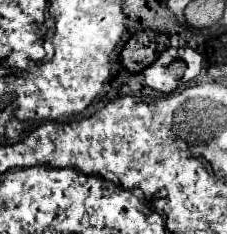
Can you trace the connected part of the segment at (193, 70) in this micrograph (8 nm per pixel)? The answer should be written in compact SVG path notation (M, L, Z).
M185 48L182 56L183 61L186 64L186 70L183 78L185 82L197 77L202 70L203 58L201 55L192 48Z

